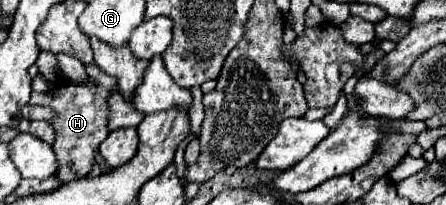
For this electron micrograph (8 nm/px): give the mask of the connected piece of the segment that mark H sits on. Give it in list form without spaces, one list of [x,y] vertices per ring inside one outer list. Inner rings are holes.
[[[88,63],[84,67],[88,73],[88,81],[92,85],[72,83],[70,79],[62,79],[58,83],[62,87],[54,87],[48,93],[36,93],[34,91],[32,99],[30,99],[32,105],[52,107],[52,111],[56,111],[56,119],[52,121],[52,127],[56,131],[54,151],[56,151],[58,161],[60,161],[60,169],[58,169],[58,181],[60,183],[68,183],[68,181],[74,181],[78,177],[88,177],[88,173],[94,165],[94,155],[98,151],[98,145],[110,133],[108,131],[108,115],[110,115],[108,97],[112,95],[112,91],[118,91],[118,83],[116,83],[116,79],[112,79],[110,75],[100,71],[94,63]]]

